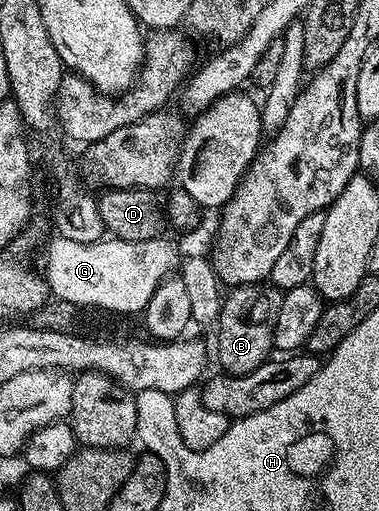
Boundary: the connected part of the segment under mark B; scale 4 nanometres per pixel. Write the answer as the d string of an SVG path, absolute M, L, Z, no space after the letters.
M252 282L246 286L232 287L228 293L229 295L227 293L224 295L221 311L215 323L215 330L217 330L215 362L222 366L220 369L226 374L255 372L255 368L259 368L263 363L270 361L271 355L274 353L273 329L275 328L275 320L279 320L279 308L283 304L283 291L272 284Z

